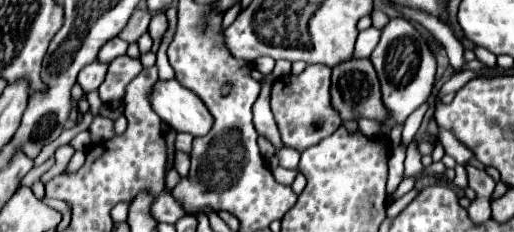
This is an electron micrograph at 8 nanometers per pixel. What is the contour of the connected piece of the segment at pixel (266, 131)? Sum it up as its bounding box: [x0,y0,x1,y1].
[253,77,281,149]

